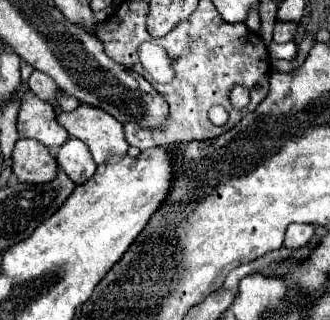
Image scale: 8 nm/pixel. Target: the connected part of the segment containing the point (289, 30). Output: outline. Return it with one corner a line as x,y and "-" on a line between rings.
275,22
275,28
273,28
273,40
275,42
291,42
293,36
297,32
297,24
293,22

